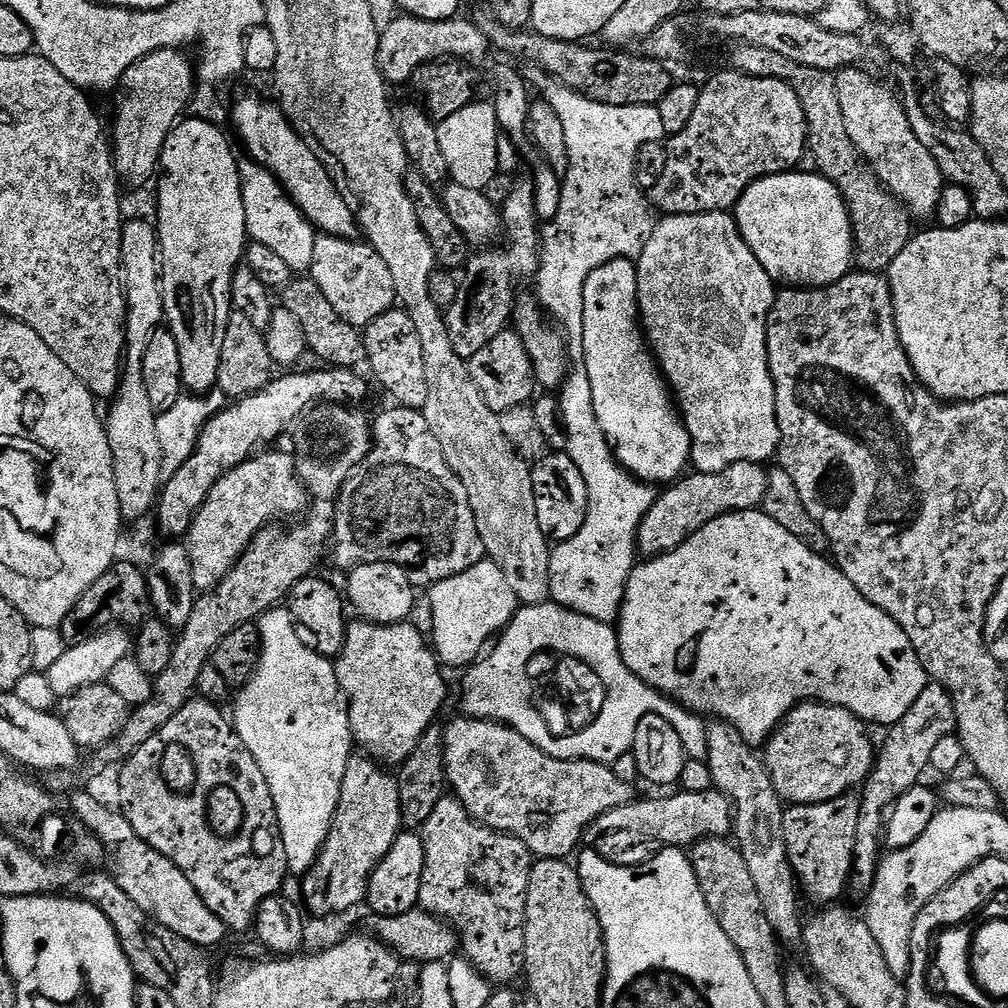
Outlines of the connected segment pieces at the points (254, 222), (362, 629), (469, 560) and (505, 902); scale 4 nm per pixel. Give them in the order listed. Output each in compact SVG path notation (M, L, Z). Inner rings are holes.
M246 160L240 167L240 185L249 239L281 255L294 272L300 271L301 266L310 268L313 264L317 229L313 228L300 207L289 198L277 177L256 161Z
M356 618L348 625L344 645L334 660L336 677L348 699L353 741L381 765L404 763L424 731L437 723L436 715L448 696L442 666L428 670L428 660L420 654L420 648L429 647L425 633L412 622L374 624ZM406 630L414 630L418 638Z
M391 407L380 417L375 417L372 451L364 459L360 481L340 490L334 521L334 547L330 556L343 570L354 569L360 564L396 564L408 573L413 588L428 590L433 584L462 574L479 560L485 559L484 543L478 534L470 494L466 494L466 486L462 486L458 474L454 474L446 462L446 454L442 454L438 438L430 434L423 411Z
M446 794L440 799L438 806L434 806L434 814L430 814L430 818L426 818L422 835L424 838L426 862L424 863L424 881L420 887L419 907L430 914L447 920L456 929L459 939L462 941L463 955L483 976L490 974L490 981L492 981L493 985L511 985L508 983L516 975L519 977L524 971L524 919L526 918L526 894L530 886L530 874L532 873L534 863L532 851L526 846L526 842L522 842L516 836L511 836L509 832L499 832L496 828L488 828L485 824L478 823L469 812L465 811L462 802L457 800L455 795L452 794Z

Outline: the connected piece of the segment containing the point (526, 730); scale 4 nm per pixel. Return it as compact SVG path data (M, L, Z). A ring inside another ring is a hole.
M529 604L517 611L511 624L500 633L495 644L487 655L477 659L463 673L464 708L469 717L495 720L507 724L509 728L517 728L527 740L534 742L534 746L559 760L593 760L611 766L619 756L632 750L638 722L642 722L642 718L653 712L664 716L666 722L670 722L670 726L678 730L687 759L708 759L708 724L705 717L693 714L683 704L654 690L630 671L620 653L620 638L613 625L586 618L586 614L578 614L560 604ZM564 672L568 676L584 676L589 672L596 679L592 684L593 694L605 696L605 700L584 700L580 709L575 712L575 702L567 700L568 688L563 684Z

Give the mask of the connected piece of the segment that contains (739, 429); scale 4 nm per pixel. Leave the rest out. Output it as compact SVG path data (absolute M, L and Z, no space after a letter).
M699 212L678 216L668 214L657 223L652 232L650 242L642 250L642 254L635 261L638 274L638 298L640 299L640 314L642 327L646 339L659 363L660 371L668 381L674 399L679 407L680 415L684 417L684 424L692 438L691 467L697 472L717 472L726 470L726 466L734 466L738 462L754 462L764 464L775 457L780 451L780 427L776 413L776 387L770 374L768 365L768 315L776 301L777 285L770 278L770 274L758 262L754 250L744 241L739 226L736 225L735 215L728 212Z

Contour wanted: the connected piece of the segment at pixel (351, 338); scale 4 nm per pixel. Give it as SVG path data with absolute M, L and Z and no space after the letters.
M293 278L289 284L282 289L282 307L290 310L294 318L302 325L306 334L308 352L316 355L320 362L334 368L359 369L367 361L366 346L361 329L347 324L342 318L338 318L334 306L326 299L326 294L318 290L318 286L310 278Z

